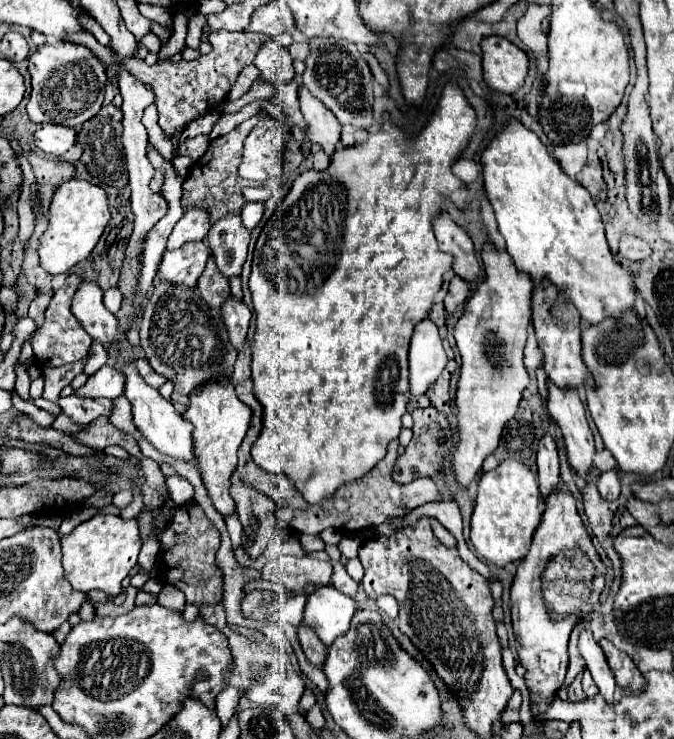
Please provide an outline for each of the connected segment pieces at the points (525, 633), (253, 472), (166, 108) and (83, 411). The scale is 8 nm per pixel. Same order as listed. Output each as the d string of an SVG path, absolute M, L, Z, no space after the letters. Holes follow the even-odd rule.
M546 433L540 443L538 443L538 479L540 479L540 491L542 497L546 499L546 511L548 515L552 513L550 519L542 519L538 529L534 531L532 537L532 547L528 551L528 555L520 561L518 565L518 573L514 577L512 583L512 625L514 625L514 633L518 639L518 655L520 655L520 663L526 667L526 685L532 691L532 715L536 717L536 713L544 711L550 703L550 699L554 697L554 693L558 691L558 687L564 683L564 675L566 675L568 667L568 641L576 622L579 617L570 614L560 621L556 617L552 617L547 611L542 591L540 591L540 577L544 572L546 563L558 555L560 551L566 549L574 549L580 547L590 561L594 561L594 565L602 567L602 573L594 577L594 591L602 591L606 585L606 565L602 563L600 555L596 553L592 539L578 515L576 509L576 499L574 495L566 489L566 487L556 487L560 483L560 465L558 465L558 449L556 449L556 441L550 433ZM552 491L552 493L550 493ZM550 493L550 495L548 495Z
M246 397L246 403L252 407L252 423L250 429L246 433L246 439L242 441L240 449L238 449L238 467L236 473L242 477L242 481L248 481L250 485L254 485L258 491L266 493L268 497L274 499L276 507L278 507L278 519L286 521L290 527L294 527L300 533L308 533L308 535L320 535L320 531L332 527L336 531L360 531L366 527L376 527L380 523L384 523L388 517L402 517L406 513L410 513L412 509L428 503L428 501L440 501L442 493L438 489L438 485L432 479L416 479L408 485L398 485L392 481L390 473L394 467L394 459L396 455L396 447L398 441L390 441L388 445L388 453L386 457L374 467L370 469L370 473L366 473L364 477L360 477L358 481L346 483L342 487L338 487L338 491L328 497L326 501L320 501L316 505L310 505L302 493L298 493L298 489L294 489L294 483L286 477L286 475L272 475L272 473L264 473L262 469L258 469L258 465L252 461L250 449L256 443L256 439L260 437L262 431L262 405L258 403L256 397Z
M88 31L82 33L70 33L70 37L66 37L66 41L72 43L80 43L86 45L106 67L108 79L112 83L118 83L116 77L116 65L120 65L122 69L130 69L130 73L134 73L134 77L138 77L138 81L142 81L144 85L152 87L152 93L156 95L154 105L158 109L158 123L162 127L162 131L166 133L168 139L174 139L174 135L182 133L182 129L186 129L186 125L202 115L206 115L210 109L216 109L226 95L230 93L232 85L236 83L236 77L240 75L240 71L246 65L254 63L254 57L258 53L258 49L272 39L270 35L264 33L230 33L230 31L214 31L210 33L210 45L212 51L206 55L200 55L194 61L178 61L178 63L156 63L156 65L146 65L142 59L126 59L126 61L118 61L118 57L114 57L114 51L110 47L104 47L96 41L96 37Z
M70 395L70 397L60 397L58 405L78 425L88 425L96 417L110 415L110 411L112 411L112 401L110 399L100 399L100 397L98 399L88 399L88 397Z

